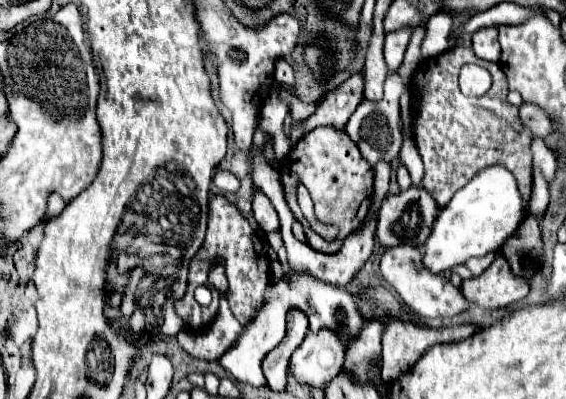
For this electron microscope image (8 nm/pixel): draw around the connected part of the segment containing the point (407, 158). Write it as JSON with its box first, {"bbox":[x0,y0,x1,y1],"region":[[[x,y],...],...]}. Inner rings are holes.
{"bbox":[399,124,423,186],"region":[[[401,124],[401,132],[403,132],[403,148],[401,148],[399,160],[401,160],[403,166],[409,170],[411,178],[413,178],[413,184],[415,184],[415,186],[421,186],[421,172],[423,172],[421,156],[417,154],[417,148],[413,146],[411,138],[407,136],[407,130],[405,130],[403,124]]]}

